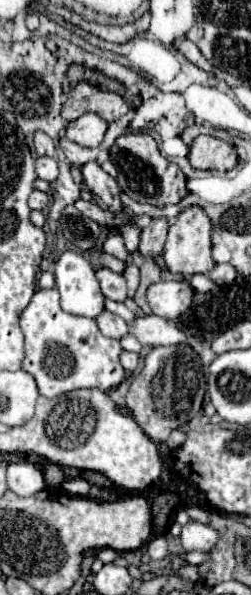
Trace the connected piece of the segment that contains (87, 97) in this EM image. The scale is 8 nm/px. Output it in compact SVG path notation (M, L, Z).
M81 81L69 93L69 99L63 105L61 115L67 121L75 121L77 117L81 117L85 113L97 113L107 123L111 123L111 121L117 121L119 117L123 117L127 111L129 111L127 103L117 93L101 91L99 87L89 85L87 81Z

